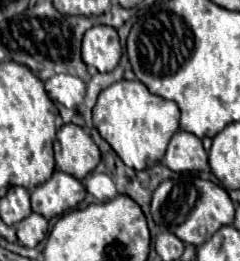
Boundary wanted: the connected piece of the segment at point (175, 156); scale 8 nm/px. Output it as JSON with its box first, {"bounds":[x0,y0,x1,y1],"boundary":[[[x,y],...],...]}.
{"bounds":[165,131,209,173],"boundary":[[[177,131],[167,147],[165,165],[171,171],[205,171],[209,173],[207,153],[201,145],[201,139],[193,137],[191,133]]]}

